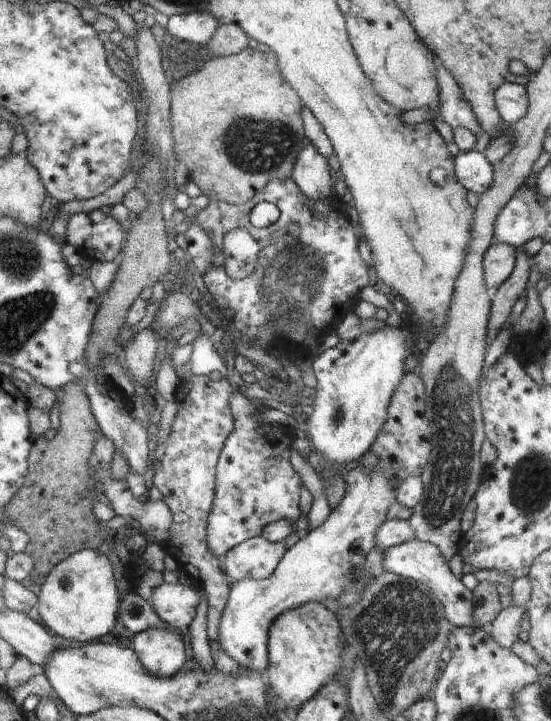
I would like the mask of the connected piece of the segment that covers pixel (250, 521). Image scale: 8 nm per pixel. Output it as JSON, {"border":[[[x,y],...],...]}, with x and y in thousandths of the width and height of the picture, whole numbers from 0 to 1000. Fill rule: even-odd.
{"border":[[[430,540],[417,560],[426,594],[396,645],[394,689],[377,730],[381,763],[403,774],[445,749],[472,742],[490,724],[519,720],[535,727],[546,716],[541,696],[550,673],[526,644],[532,596],[479,585],[466,566]]]}

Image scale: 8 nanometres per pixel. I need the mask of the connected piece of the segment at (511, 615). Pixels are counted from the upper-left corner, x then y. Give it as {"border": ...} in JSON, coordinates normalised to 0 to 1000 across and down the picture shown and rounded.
{"border":[[[951,838],[913,843],[889,867],[891,872],[886,875],[889,885],[897,885],[907,896],[927,900],[929,893],[942,886],[944,863],[955,850]]]}

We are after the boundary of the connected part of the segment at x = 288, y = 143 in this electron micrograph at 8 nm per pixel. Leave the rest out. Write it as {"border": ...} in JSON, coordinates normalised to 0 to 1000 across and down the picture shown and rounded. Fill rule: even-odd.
{"border":[[[456,61],[436,75],[417,78],[383,79],[370,93],[350,101],[334,105],[312,118],[314,125],[314,179],[319,194],[319,212],[323,222],[330,222],[339,230],[345,250],[352,251],[367,264],[367,269],[377,272],[387,279],[410,279],[417,283],[439,283],[454,279],[472,264],[479,262],[490,251],[517,250],[528,247],[534,230],[537,229],[541,214],[546,214],[554,197],[552,165],[546,162],[552,143],[544,132],[510,103],[508,86],[503,76],[494,69],[479,68]]]}

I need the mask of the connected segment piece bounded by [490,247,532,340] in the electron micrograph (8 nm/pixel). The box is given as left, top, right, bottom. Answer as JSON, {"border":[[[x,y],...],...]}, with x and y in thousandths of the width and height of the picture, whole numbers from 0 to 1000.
{"border":[[[938,343],[938,355],[931,379],[904,401],[897,402],[895,434],[889,437],[891,472],[909,459],[936,416],[955,406],[955,394],[958,394],[958,383],[962,383],[962,372],[966,372],[966,366],[962,366],[966,356],[955,354],[947,343]]]}

